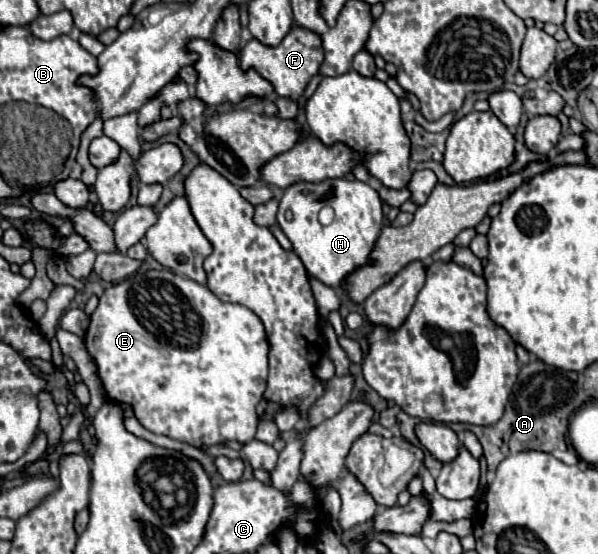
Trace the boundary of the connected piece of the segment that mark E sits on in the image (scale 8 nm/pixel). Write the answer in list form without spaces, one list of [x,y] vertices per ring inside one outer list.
[[[160,269],[160,271],[146,271],[146,273],[138,273],[128,277],[126,281],[108,287],[100,301],[96,311],[90,315],[90,325],[88,325],[88,333],[84,337],[86,349],[92,357],[92,361],[96,363],[98,369],[98,377],[102,383],[102,389],[106,393],[106,397],[114,403],[126,403],[134,409],[136,419],[142,423],[142,427],[146,427],[148,431],[156,433],[156,435],[166,435],[170,439],[194,445],[194,447],[204,447],[204,445],[220,445],[226,441],[252,441],[256,435],[256,427],[258,427],[258,413],[256,407],[262,401],[262,395],[266,391],[266,377],[268,377],[268,337],[264,331],[262,321],[246,307],[242,305],[234,305],[234,303],[224,303],[220,301],[208,287],[194,283],[192,279],[180,277],[176,273],[172,273],[170,269]]]

